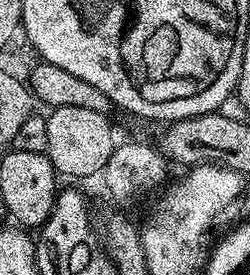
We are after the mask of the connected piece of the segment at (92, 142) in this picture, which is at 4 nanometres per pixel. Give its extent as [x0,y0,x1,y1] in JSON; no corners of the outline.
[46,106,118,178]

